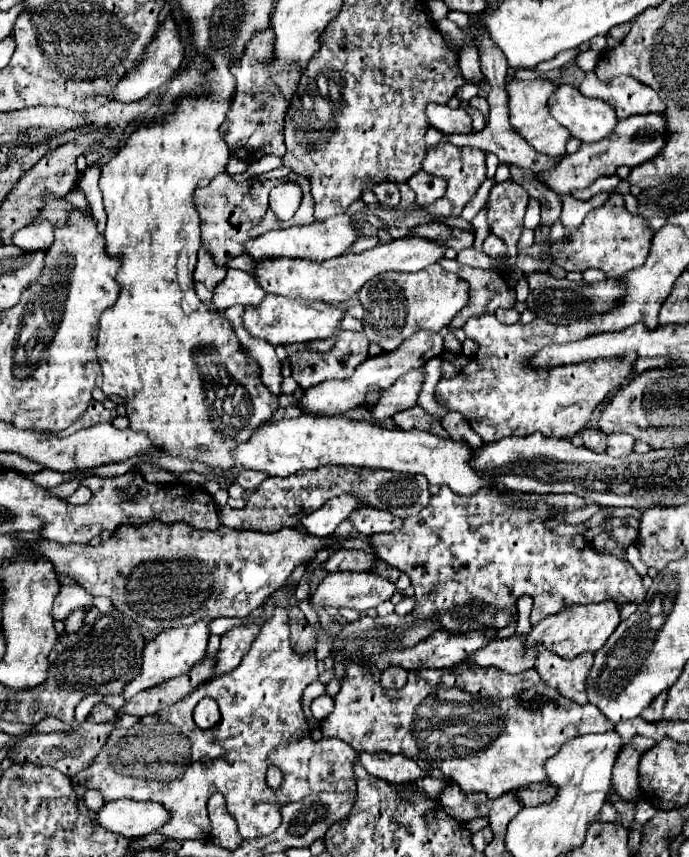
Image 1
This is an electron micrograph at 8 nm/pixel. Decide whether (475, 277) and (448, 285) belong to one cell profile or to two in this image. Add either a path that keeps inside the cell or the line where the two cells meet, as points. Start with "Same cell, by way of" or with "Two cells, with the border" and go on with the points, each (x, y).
Two cells, with the border (439, 263), (446, 271), (457, 275), (461, 280), (464, 280), (464, 283), (469, 285), (468, 304), (453, 318), (448, 330)

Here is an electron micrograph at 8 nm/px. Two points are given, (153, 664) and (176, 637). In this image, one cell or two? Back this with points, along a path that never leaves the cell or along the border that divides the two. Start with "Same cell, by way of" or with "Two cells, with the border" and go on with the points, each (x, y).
Same cell, by way of (168, 651)

